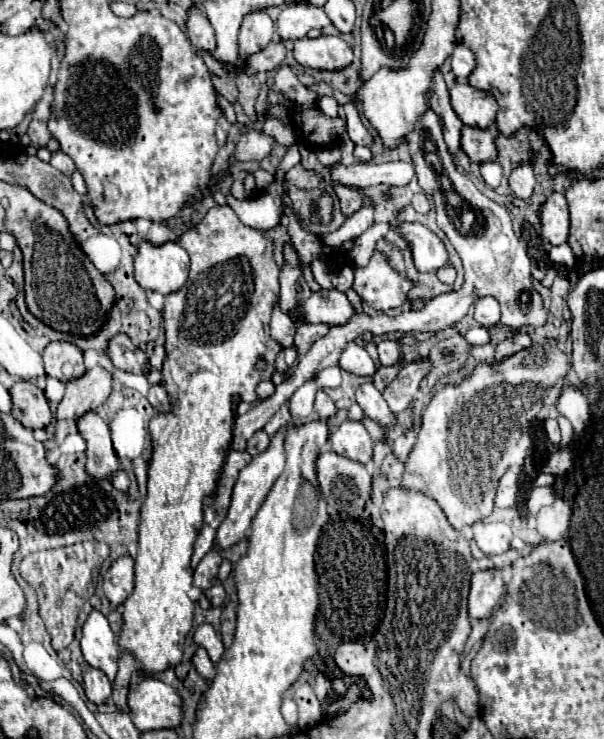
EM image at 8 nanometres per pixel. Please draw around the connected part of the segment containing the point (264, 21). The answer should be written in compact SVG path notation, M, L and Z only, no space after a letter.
M264 9L250 11L240 25L238 35L240 57L248 57L264 49L270 43L272 35L274 35L274 21L268 17L268 13Z

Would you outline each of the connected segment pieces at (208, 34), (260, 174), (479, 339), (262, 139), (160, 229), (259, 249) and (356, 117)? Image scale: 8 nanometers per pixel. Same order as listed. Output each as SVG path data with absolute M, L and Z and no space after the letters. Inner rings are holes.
M194 7L190 11L190 19L188 19L186 27L188 27L188 37L196 49L202 49L208 53L212 53L216 49L214 29L212 29L212 25L208 25L208 17L202 11L202 7Z
M258 169L257 171L253 172L253 175L255 177L256 186L260 190L264 190L274 181L274 175L263 169Z
M478 327L478 329L470 329L466 333L466 339L472 345L486 345L486 343L490 343L490 333L488 333L486 327Z
M250 129L250 131L242 133L242 137L236 145L234 157L240 159L240 161L262 161L262 159L270 157L274 145L276 145L274 137L266 135L264 131Z
M152 223L148 235L146 235L146 241L152 241L152 245L162 245L164 241L170 239L170 227L168 225L162 225L162 223Z
M228 205L212 207L192 231L182 233L176 241L180 241L190 255L190 273L180 291L166 295L162 311L166 331L162 377L172 401L172 411L158 413L148 429L152 437L152 457L148 461L148 493L138 525L136 587L124 601L124 627L120 637L120 649L134 653L142 665L140 669L148 673L176 667L182 661L184 635L192 629L194 603L188 597L192 587L192 545L202 525L202 501L216 489L224 459L230 451L234 425L232 399L238 395L246 403L258 401L256 385L272 377L276 371L274 359L282 351L282 345L270 337L270 317L280 293L280 267L274 261L274 241L264 237L262 231L246 227ZM258 357L266 359L266 371L262 373L254 371Z
M349 102L344 105L344 113L347 119L347 133L354 143L360 145L368 145L370 143L370 135L366 125L362 125L362 119L354 102Z

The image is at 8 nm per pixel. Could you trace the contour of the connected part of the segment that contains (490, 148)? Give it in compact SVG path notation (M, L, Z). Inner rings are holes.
M464 127L462 129L462 151L470 157L472 163L488 163L496 161L498 149L494 143L494 135L488 129L472 129Z

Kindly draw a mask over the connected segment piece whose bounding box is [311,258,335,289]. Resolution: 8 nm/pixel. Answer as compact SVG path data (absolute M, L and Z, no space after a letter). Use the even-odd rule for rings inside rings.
M316 258L311 262L311 269L316 282L323 289L335 289L332 285L329 271L325 263L320 259Z

